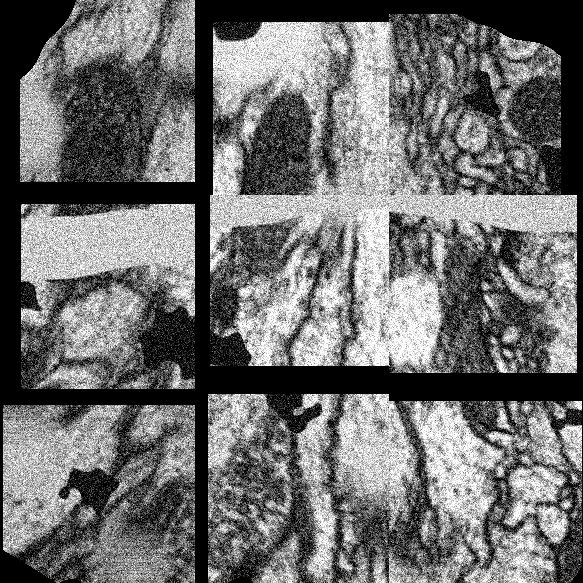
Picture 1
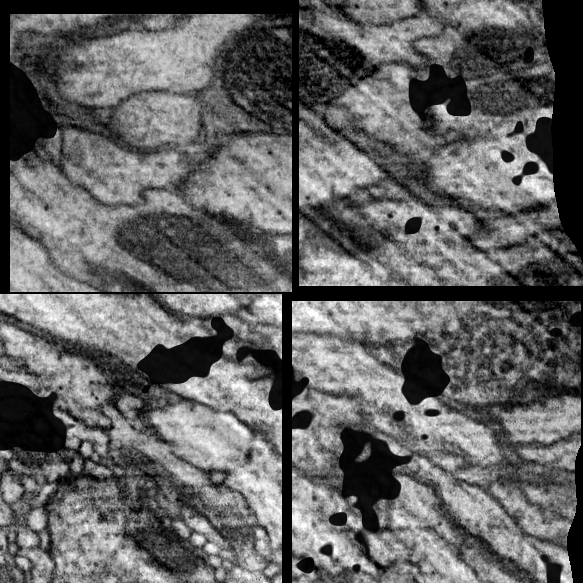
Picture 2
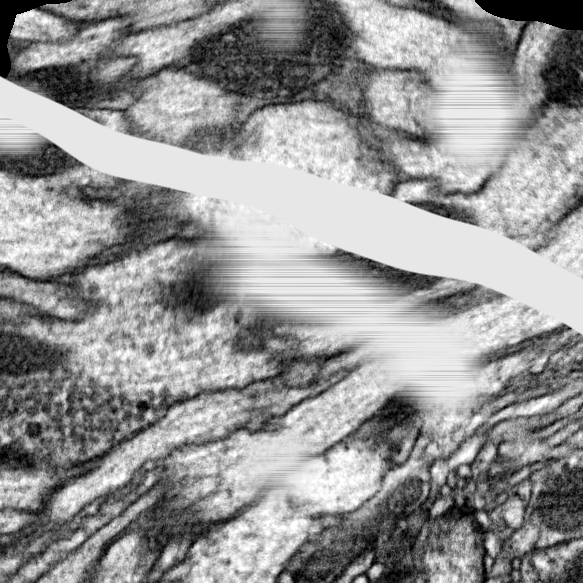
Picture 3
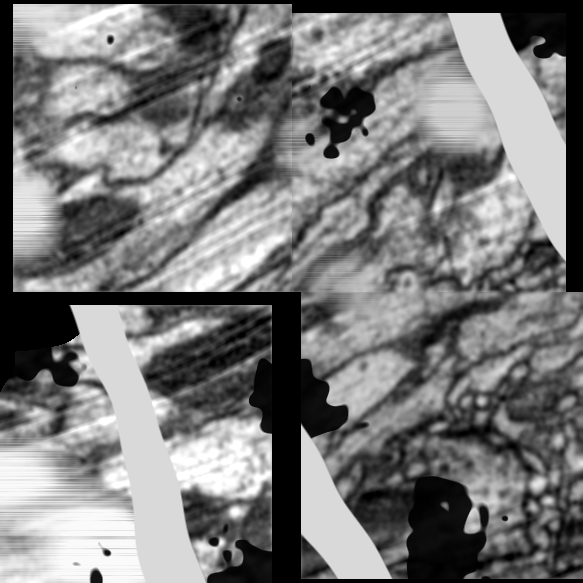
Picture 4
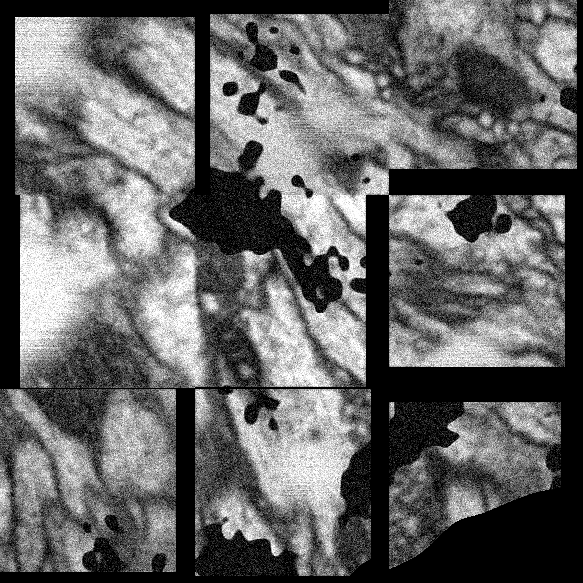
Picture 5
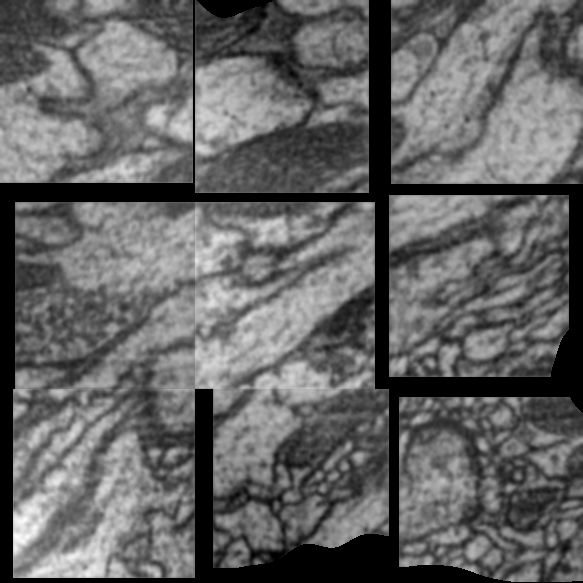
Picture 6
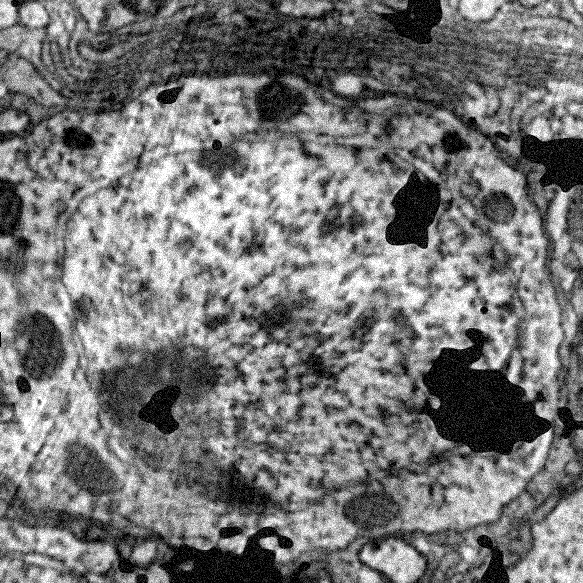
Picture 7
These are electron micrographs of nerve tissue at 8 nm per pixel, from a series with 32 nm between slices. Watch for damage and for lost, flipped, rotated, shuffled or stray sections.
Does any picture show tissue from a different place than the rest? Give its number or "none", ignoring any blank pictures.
7

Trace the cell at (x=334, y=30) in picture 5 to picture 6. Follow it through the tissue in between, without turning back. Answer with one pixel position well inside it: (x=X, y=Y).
(x=458, y=329)

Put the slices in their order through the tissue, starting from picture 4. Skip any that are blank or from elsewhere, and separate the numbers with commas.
4, 5, 2, 3, 6, 1

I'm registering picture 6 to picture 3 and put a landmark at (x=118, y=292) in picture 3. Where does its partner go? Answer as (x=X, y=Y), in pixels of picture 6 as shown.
(x=99, y=216)

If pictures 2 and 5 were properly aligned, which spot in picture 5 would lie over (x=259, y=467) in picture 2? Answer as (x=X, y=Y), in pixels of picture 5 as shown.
(x=414, y=215)

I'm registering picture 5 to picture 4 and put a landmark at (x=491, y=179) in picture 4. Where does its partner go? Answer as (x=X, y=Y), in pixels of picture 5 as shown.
(x=415, y=239)

